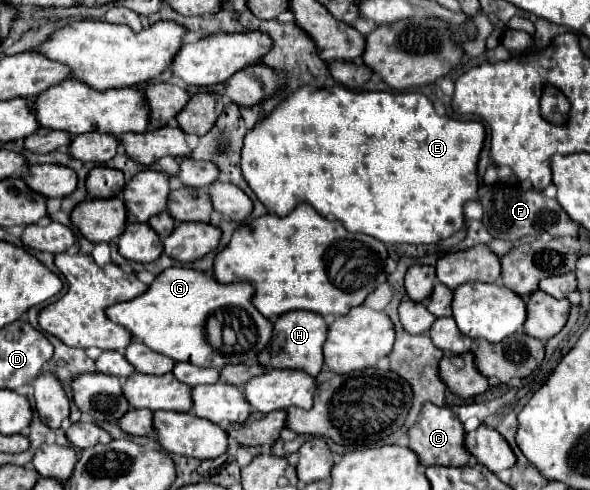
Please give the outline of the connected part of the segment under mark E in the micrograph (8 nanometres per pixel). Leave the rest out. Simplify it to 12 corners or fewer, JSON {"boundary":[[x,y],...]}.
{"boundary":[[303,86],[245,136],[277,216],[435,244],[481,122],[419,92]]}

